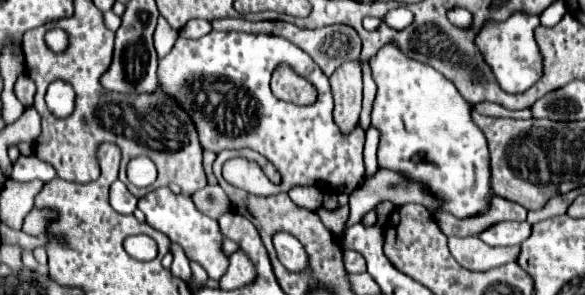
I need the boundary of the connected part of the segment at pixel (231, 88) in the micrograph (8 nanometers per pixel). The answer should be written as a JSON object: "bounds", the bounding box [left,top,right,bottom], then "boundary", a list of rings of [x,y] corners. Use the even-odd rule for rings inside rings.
{"bounds":[158,30,364,196],"boundary":[[[212,30],[198,40],[178,38],[170,54],[158,62],[158,84],[162,94],[176,100],[178,106],[188,112],[204,150],[218,154],[222,150],[250,148],[274,164],[282,177],[278,186],[272,184],[254,162],[234,158],[224,164],[224,180],[248,194],[270,196],[287,193],[294,185],[317,186],[318,183],[334,192],[348,194],[364,180],[364,130],[356,126],[352,134],[340,136],[332,120],[328,78],[306,52],[280,36]],[[282,64],[316,88],[318,98],[314,104],[298,106],[278,100],[272,94],[270,78]]]}

